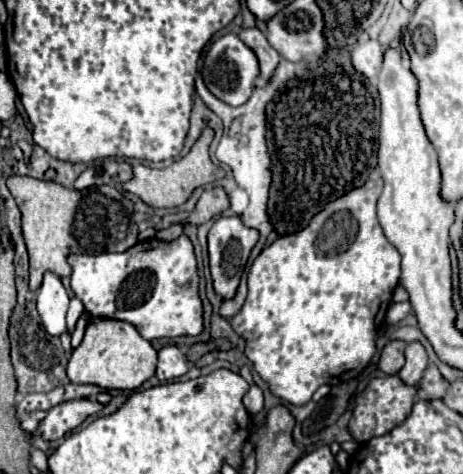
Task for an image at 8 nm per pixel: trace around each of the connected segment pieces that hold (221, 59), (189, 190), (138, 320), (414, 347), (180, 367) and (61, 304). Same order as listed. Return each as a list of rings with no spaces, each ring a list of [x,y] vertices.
[[[225,34],[221,38],[217,38],[209,52],[205,54],[205,62],[203,62],[203,80],[205,86],[223,102],[231,104],[231,106],[241,106],[247,102],[247,98],[253,92],[253,82],[259,76],[259,64],[257,58],[253,54],[253,50],[249,46],[245,46],[241,42],[241,38],[237,34]]]
[[[205,128],[187,156],[183,156],[181,160],[177,160],[171,166],[161,168],[161,170],[155,170],[155,168],[143,166],[143,164],[135,164],[133,166],[133,180],[127,180],[123,184],[123,190],[131,192],[131,194],[137,194],[139,198],[143,198],[153,208],[181,206],[183,202],[189,200],[189,196],[193,194],[195,188],[199,188],[199,186],[203,186],[203,184],[207,184],[215,178],[215,164],[209,160],[211,140],[213,140],[213,130]]]
[[[187,236],[171,244],[159,240],[137,242],[121,254],[69,254],[69,264],[73,266],[71,290],[91,316],[129,322],[145,340],[197,336],[203,330],[197,262]]]
[[[411,342],[407,344],[405,348],[405,366],[399,370],[399,378],[403,384],[419,384],[421,376],[425,374],[425,368],[427,368],[427,354],[425,354],[425,348],[419,344],[419,342]]]
[[[165,346],[159,350],[159,362],[157,362],[157,378],[159,380],[179,378],[187,370],[189,370],[187,358],[177,346]]]
[[[45,272],[43,284],[37,292],[37,310],[45,330],[51,336],[61,336],[67,330],[65,314],[69,308],[69,294],[61,284],[61,278],[53,272]]]

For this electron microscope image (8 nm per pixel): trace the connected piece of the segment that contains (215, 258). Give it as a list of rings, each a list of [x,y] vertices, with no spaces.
[[[221,216],[211,226],[211,230],[207,234],[207,242],[209,242],[209,270],[211,270],[211,280],[213,280],[215,294],[221,296],[223,300],[229,300],[229,298],[233,298],[237,294],[239,280],[243,276],[245,264],[249,260],[251,248],[255,246],[257,238],[259,238],[259,232],[255,228],[245,226],[237,216],[229,216],[229,218]]]

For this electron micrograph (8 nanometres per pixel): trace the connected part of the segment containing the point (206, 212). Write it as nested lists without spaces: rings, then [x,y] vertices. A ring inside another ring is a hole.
[[[211,188],[205,190],[195,206],[195,210],[189,216],[191,224],[205,224],[207,220],[211,220],[213,216],[219,216],[221,212],[225,212],[229,208],[229,198],[225,194],[223,188]]]

